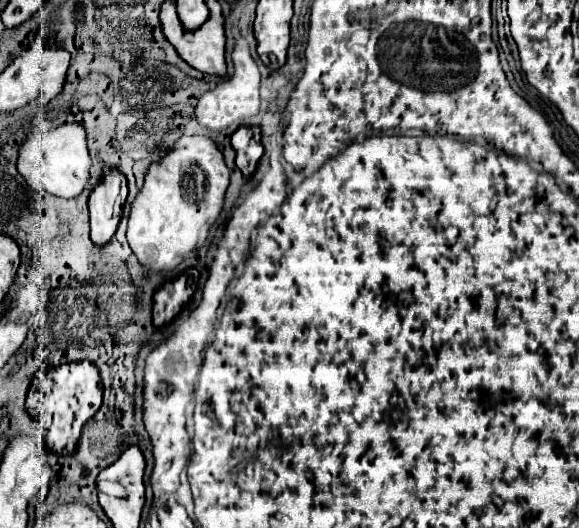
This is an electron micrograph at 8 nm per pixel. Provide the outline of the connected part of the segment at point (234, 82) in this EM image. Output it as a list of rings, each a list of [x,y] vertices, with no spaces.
[[[243,37],[235,41],[231,57],[233,57],[235,73],[227,81],[217,83],[215,89],[205,91],[195,107],[197,121],[215,133],[223,131],[225,127],[229,127],[235,121],[245,121],[245,119],[255,117],[259,113],[259,69],[257,69],[257,63],[253,61],[249,45]]]

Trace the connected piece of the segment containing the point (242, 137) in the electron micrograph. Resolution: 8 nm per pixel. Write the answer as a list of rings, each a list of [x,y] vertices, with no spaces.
[[[257,125],[239,127],[231,135],[231,143],[233,143],[233,149],[237,151],[237,167],[245,177],[251,177],[251,173],[255,173],[257,163],[263,155],[261,129]]]

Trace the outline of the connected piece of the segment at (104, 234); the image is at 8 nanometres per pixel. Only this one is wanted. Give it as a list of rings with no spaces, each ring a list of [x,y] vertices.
[[[105,169],[103,179],[89,195],[91,239],[95,245],[105,245],[115,235],[125,199],[127,179],[117,169]]]

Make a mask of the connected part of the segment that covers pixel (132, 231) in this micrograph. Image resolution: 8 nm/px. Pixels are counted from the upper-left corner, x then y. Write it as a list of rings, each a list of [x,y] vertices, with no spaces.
[[[189,135],[181,137],[163,159],[157,163],[151,163],[145,173],[143,189],[139,191],[137,199],[131,203],[131,215],[129,215],[129,229],[127,229],[127,241],[137,255],[139,263],[145,267],[151,267],[155,271],[171,271],[187,257],[193,257],[197,249],[205,243],[211,225],[217,221],[221,209],[223,209],[223,197],[229,187],[229,169],[223,161],[223,153],[215,145],[213,139],[205,135]]]

